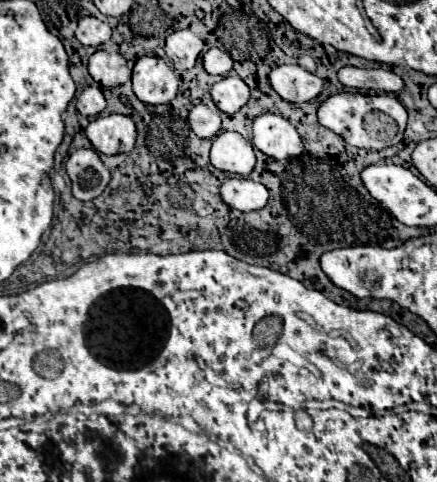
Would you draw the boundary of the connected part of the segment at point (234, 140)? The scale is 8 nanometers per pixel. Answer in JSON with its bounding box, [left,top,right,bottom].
[211,132,255,176]

